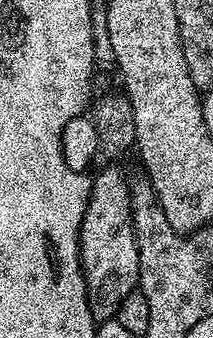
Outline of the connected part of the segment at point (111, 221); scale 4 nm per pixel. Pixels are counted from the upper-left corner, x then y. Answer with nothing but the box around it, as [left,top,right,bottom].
[80,165,138,321]

